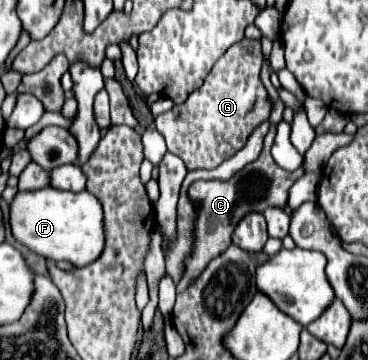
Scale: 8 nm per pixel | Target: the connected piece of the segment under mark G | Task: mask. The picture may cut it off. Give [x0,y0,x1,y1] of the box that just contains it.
[154,39,272,171]

